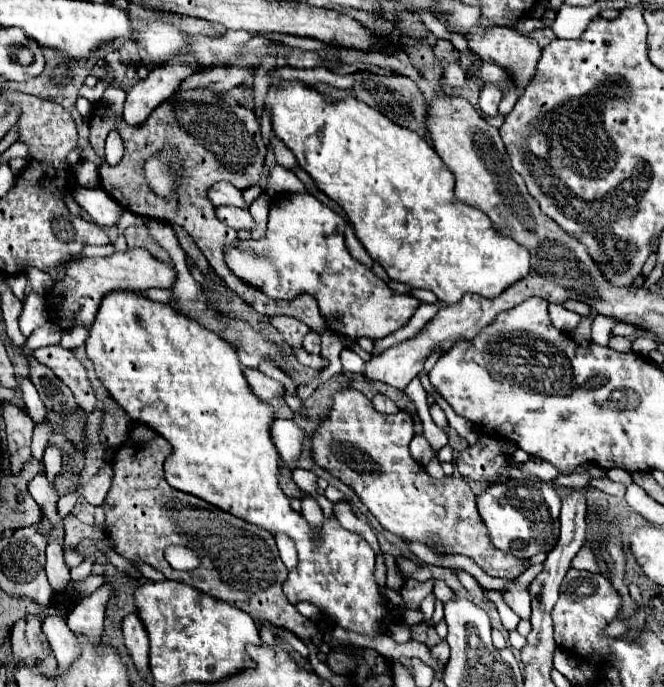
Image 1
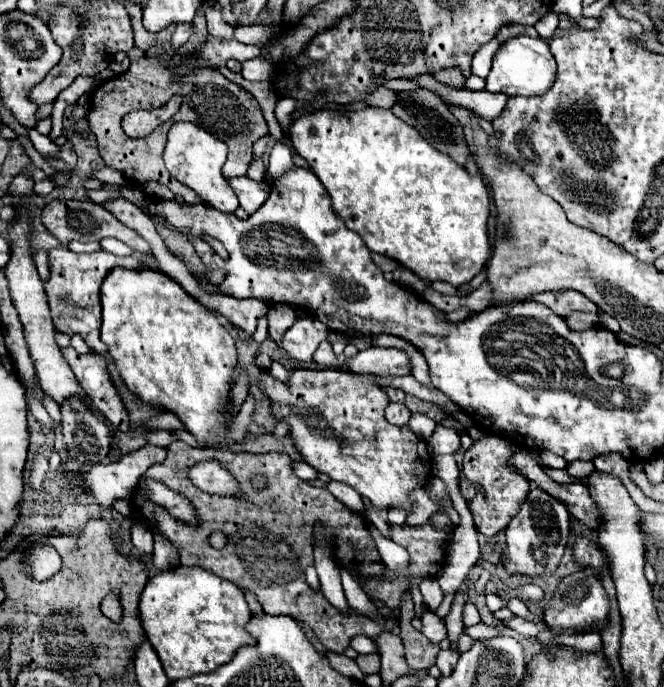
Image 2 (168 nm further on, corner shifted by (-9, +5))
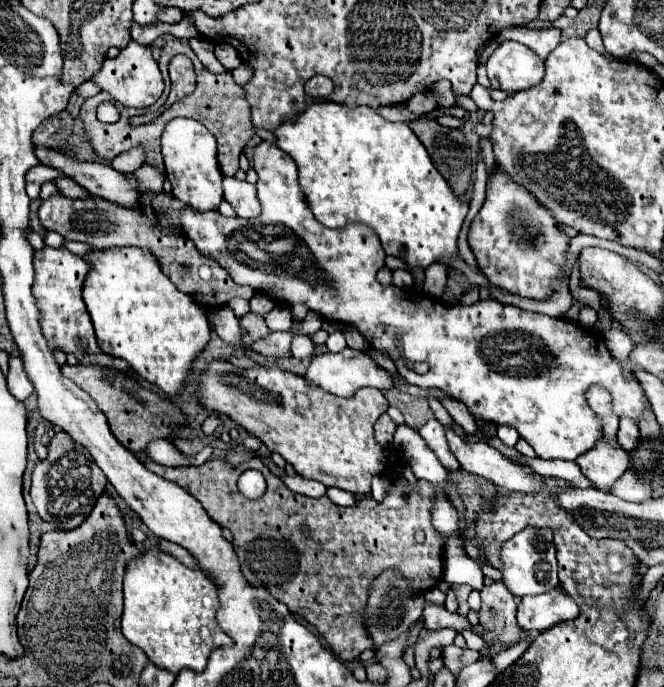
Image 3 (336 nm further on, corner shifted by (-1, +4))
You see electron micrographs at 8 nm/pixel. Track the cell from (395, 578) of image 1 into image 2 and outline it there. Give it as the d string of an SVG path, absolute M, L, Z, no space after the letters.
M405 594L403 598L403 608L401 608L401 638L405 644L405 658L411 664L411 668L415 670L427 670L435 664L437 660L437 646L431 644L421 632L417 632L411 626L413 620L413 602L411 602L411 594Z

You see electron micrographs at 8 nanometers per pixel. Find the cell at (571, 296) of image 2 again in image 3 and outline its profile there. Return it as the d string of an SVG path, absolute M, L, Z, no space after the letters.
M581 307L581 311L579 311L579 323L583 327L593 327L595 321L597 321L597 313L591 307Z

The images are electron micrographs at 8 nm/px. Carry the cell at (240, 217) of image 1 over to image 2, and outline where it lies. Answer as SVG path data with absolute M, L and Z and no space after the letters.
M175 122L167 134L167 146L165 146L165 166L167 170L187 188L191 188L207 206L219 210L219 212L235 212L239 202L237 194L229 186L227 178L221 174L221 168L227 158L227 144L207 132L205 128L193 124L193 122Z

